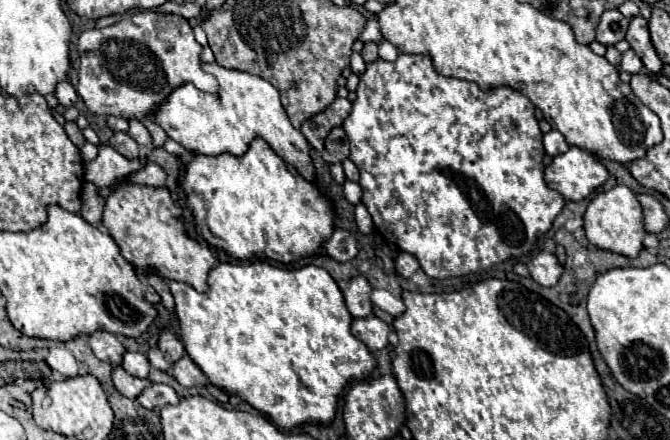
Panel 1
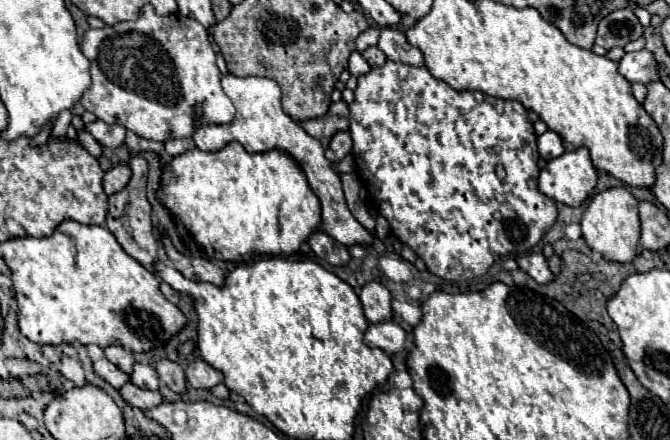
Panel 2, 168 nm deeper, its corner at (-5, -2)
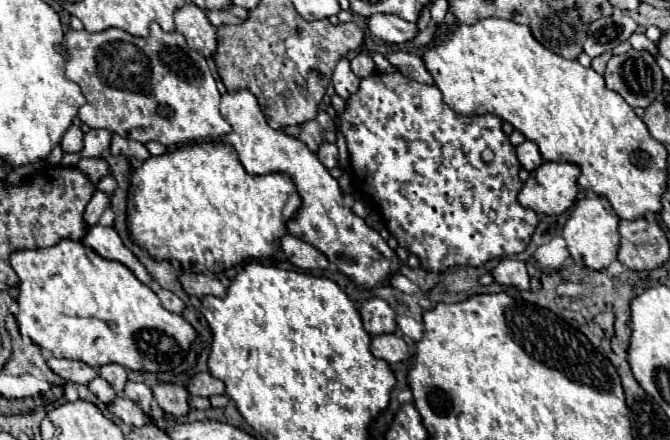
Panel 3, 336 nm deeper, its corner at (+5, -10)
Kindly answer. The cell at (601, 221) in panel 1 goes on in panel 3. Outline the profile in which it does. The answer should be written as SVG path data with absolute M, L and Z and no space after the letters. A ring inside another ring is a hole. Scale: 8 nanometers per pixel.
M590 196L582 198L574 204L574 210L570 218L566 220L562 228L562 238L566 240L568 252L574 260L582 260L586 268L592 270L604 270L612 260L616 260L618 246L620 246L620 234L618 234L618 222L620 218L612 210L610 202L602 196Z

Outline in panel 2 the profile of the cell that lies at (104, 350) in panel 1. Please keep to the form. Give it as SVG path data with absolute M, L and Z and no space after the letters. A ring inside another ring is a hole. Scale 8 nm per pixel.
M108 346L108 348L104 348L104 354L106 354L106 358L108 358L112 364L116 364L122 372L126 372L126 374L132 372L134 356L132 356L130 350L126 350L126 348L122 348L122 346Z

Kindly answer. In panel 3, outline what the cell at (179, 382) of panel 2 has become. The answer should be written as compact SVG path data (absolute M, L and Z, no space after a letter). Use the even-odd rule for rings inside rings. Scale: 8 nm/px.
M158 384L154 386L154 398L158 402L158 406L166 412L172 414L174 418L186 416L188 414L188 390L184 386L176 386L176 384Z

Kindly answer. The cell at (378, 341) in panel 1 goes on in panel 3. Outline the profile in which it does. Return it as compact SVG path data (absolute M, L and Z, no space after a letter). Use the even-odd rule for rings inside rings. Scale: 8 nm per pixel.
M396 334L372 336L372 354L390 364L408 358L408 344Z

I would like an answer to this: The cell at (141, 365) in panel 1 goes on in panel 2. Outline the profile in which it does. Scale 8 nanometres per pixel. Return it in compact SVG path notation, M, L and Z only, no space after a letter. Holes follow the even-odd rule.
M134 364L134 372L130 374L132 384L136 384L138 388L148 388L148 390L158 390L160 378L156 374L156 370L148 364Z

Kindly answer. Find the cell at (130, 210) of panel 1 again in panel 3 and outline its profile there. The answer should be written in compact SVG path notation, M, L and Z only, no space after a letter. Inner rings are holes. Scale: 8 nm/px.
M184 273L184 276L180 278L180 284L190 296L198 296L198 298L208 296L208 294L218 296L218 298L226 296L226 288L222 286L222 282L211 274Z

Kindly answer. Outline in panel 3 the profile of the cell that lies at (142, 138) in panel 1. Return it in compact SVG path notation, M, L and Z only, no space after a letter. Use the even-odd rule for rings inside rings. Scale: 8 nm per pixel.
M118 134L112 135L110 152L114 156L136 158L136 160L142 160L142 162L148 160L151 156L144 144L140 144L140 142L132 142L132 140L122 138L122 136L118 136Z

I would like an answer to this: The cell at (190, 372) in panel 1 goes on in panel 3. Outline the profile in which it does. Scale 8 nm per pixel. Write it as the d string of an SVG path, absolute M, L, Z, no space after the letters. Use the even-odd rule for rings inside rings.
M200 372L192 378L188 384L188 392L192 396L214 396L214 394L224 394L224 382L214 378L210 372Z

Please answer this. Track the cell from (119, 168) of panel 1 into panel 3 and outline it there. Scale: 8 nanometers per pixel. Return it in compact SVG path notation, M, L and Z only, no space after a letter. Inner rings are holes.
M96 190L94 196L92 196L92 200L88 202L88 206L86 206L86 210L84 210L84 222L86 222L86 226L88 226L88 228L96 226L98 220L100 220L100 216L102 216L102 212L104 212L108 206L110 206L110 198L108 198L104 192Z

